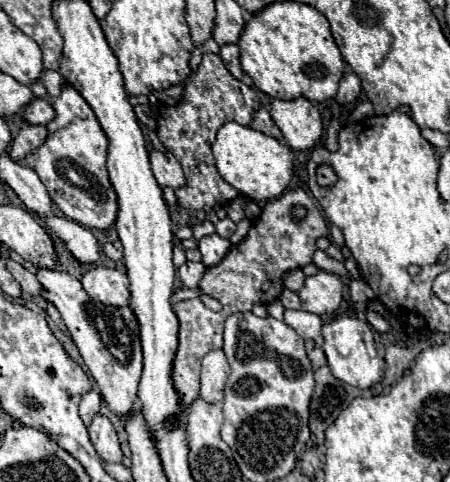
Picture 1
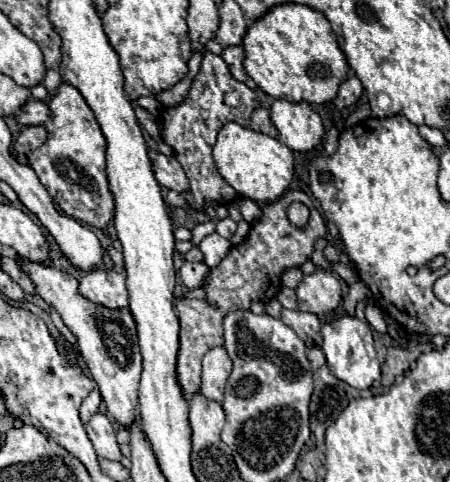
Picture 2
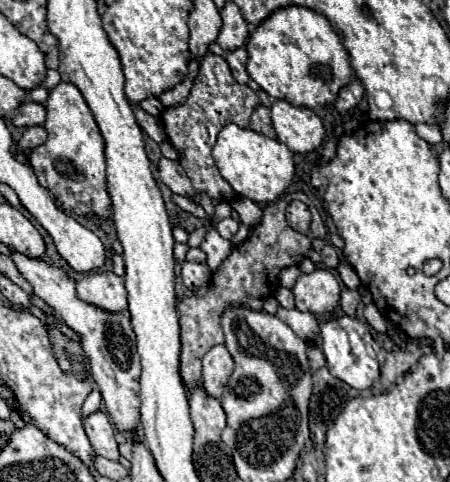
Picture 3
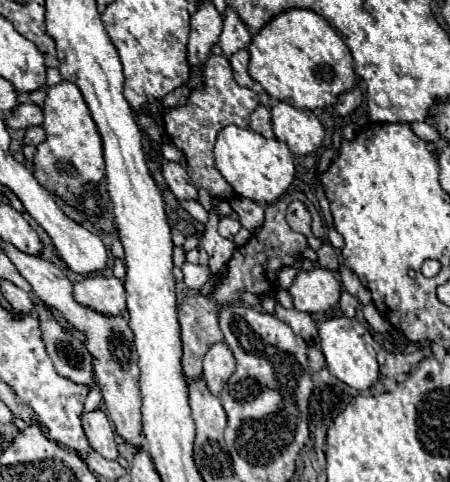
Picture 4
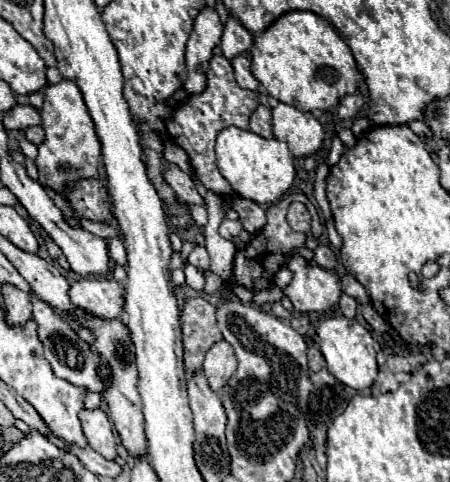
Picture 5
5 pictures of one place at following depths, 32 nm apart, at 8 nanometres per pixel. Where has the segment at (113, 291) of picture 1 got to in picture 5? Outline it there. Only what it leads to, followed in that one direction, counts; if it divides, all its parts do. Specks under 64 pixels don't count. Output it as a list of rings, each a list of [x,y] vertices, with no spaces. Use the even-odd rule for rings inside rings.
[[[82,278],[70,288],[72,302],[100,318],[118,318],[124,312],[124,288],[114,278]]]

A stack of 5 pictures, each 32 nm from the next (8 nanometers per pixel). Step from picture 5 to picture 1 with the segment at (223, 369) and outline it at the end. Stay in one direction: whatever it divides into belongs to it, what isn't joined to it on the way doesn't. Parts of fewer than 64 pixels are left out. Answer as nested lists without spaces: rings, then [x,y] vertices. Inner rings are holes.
[[[212,350],[202,360],[200,372],[200,398],[208,404],[222,404],[224,384],[230,374],[230,366],[222,350]]]

